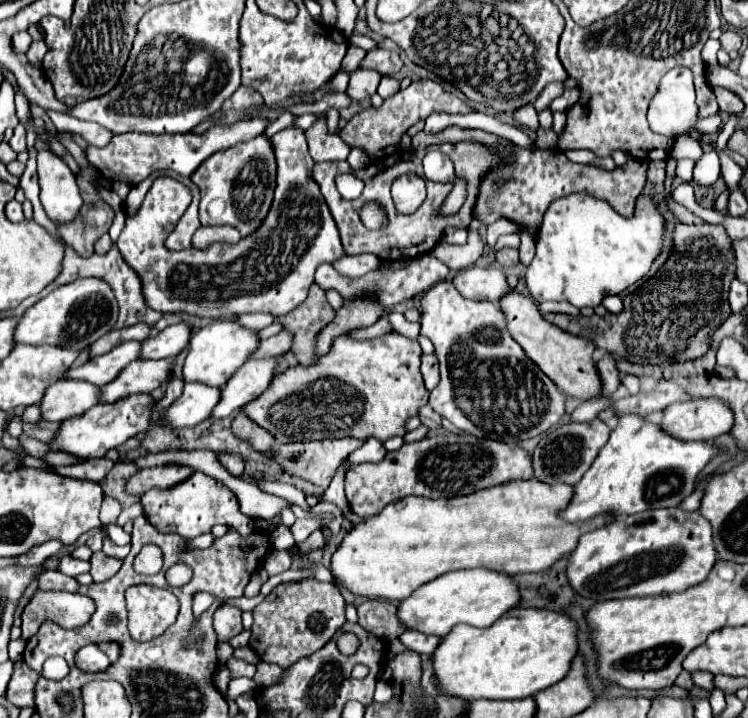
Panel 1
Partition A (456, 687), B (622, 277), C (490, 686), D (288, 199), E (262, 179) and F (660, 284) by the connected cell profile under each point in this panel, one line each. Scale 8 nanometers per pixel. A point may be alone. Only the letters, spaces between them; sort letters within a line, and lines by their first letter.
A C
B
D
E
F

